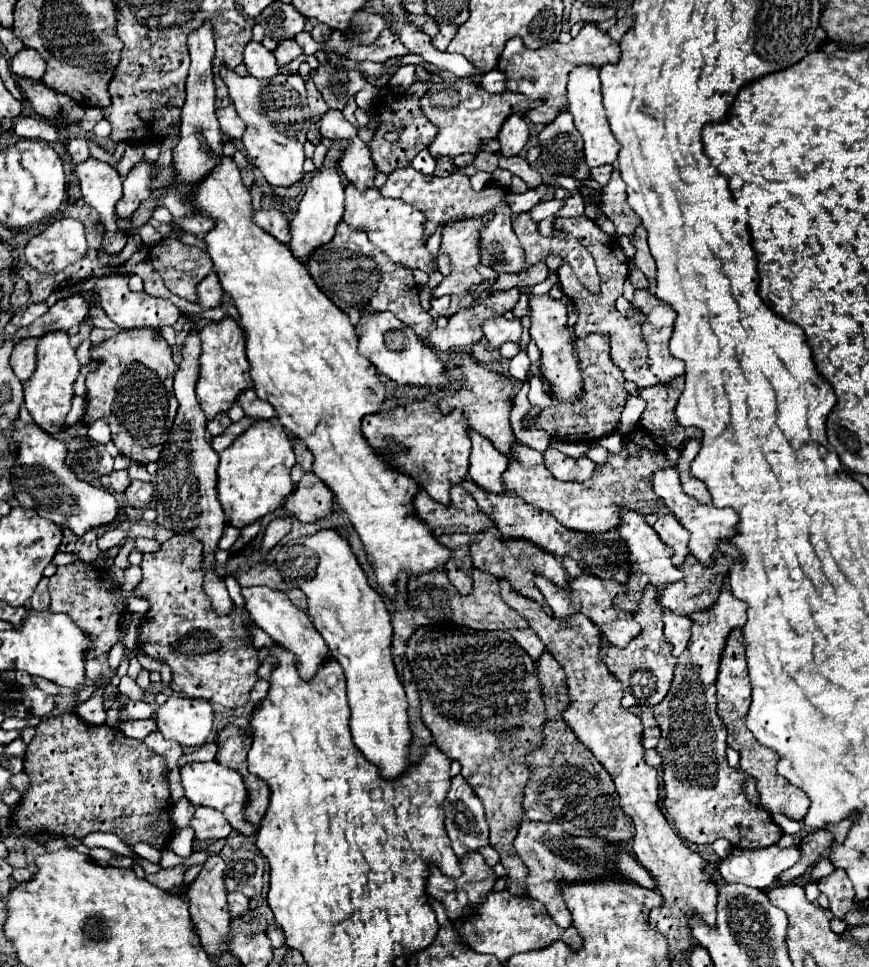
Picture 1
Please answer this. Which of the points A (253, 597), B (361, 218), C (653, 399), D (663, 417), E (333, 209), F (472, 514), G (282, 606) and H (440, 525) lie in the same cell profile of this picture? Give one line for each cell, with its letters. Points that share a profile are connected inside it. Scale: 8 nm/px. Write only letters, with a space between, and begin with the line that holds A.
A G
B
C D
E
F H

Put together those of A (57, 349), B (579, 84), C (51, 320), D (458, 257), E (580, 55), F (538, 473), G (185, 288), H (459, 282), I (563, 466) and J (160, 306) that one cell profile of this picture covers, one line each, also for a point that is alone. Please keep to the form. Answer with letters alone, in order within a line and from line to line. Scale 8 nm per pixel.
A
B
C
D H
E
F
G
I
J

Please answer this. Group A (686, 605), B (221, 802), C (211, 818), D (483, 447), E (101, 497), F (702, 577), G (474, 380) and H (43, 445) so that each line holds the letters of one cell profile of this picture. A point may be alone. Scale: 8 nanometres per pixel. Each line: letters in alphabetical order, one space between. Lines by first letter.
A F
B
C
D
E H
G

